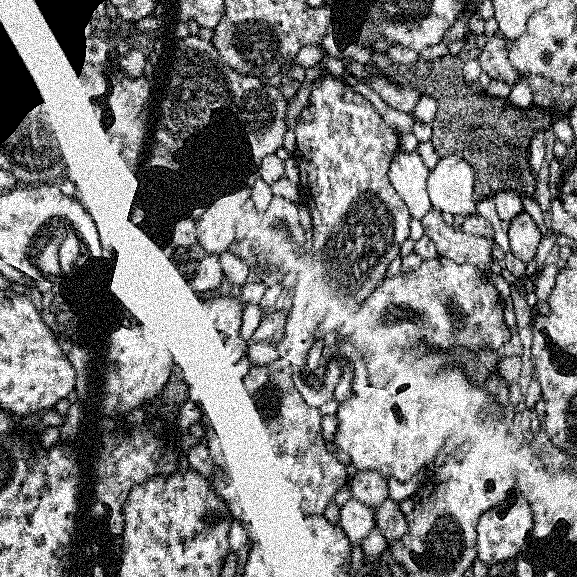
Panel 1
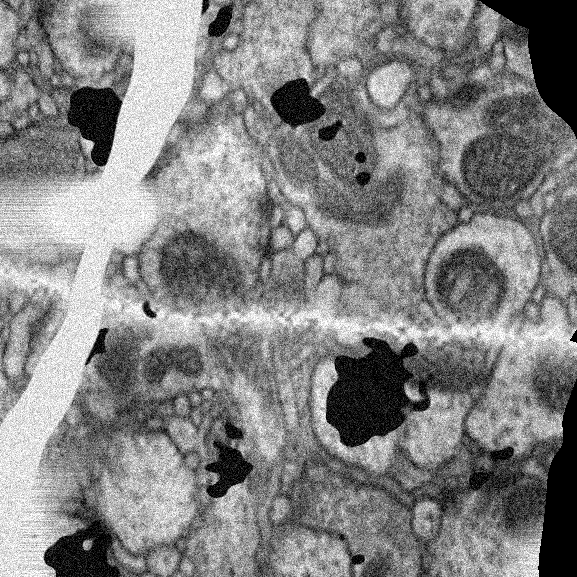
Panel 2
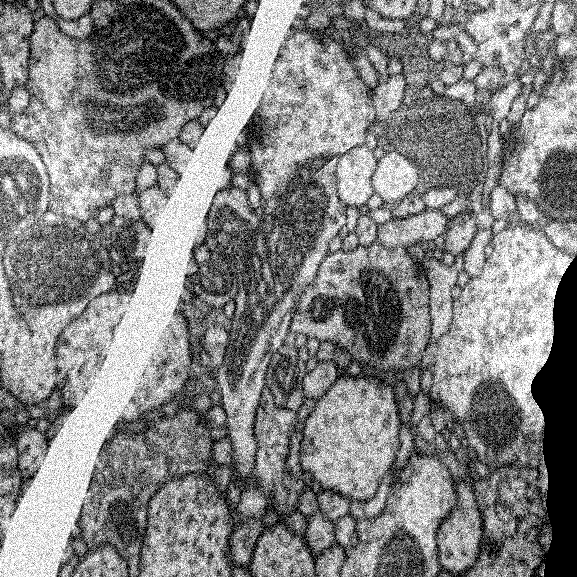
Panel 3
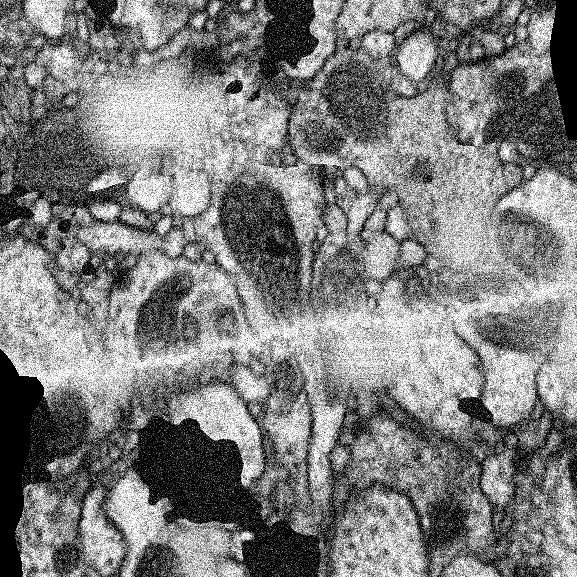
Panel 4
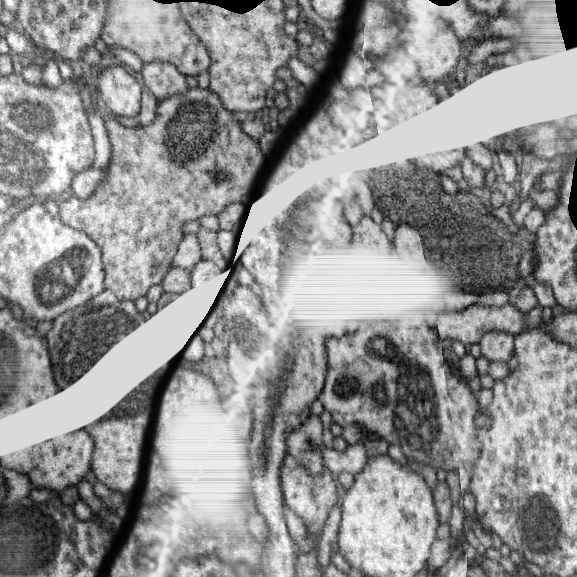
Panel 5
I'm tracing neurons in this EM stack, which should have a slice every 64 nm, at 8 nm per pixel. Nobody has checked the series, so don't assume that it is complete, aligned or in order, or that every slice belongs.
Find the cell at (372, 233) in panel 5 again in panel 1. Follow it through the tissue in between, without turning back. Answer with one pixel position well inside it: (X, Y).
(408, 174)

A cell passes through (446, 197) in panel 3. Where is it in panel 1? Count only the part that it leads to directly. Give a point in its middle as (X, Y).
(507, 206)

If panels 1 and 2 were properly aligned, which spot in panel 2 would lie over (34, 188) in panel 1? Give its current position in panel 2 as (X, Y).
(497, 217)

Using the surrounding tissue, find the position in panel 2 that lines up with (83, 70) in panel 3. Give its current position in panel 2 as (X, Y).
(380, 163)

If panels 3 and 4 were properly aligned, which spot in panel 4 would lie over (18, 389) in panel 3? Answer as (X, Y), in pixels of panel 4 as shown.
(517, 411)

